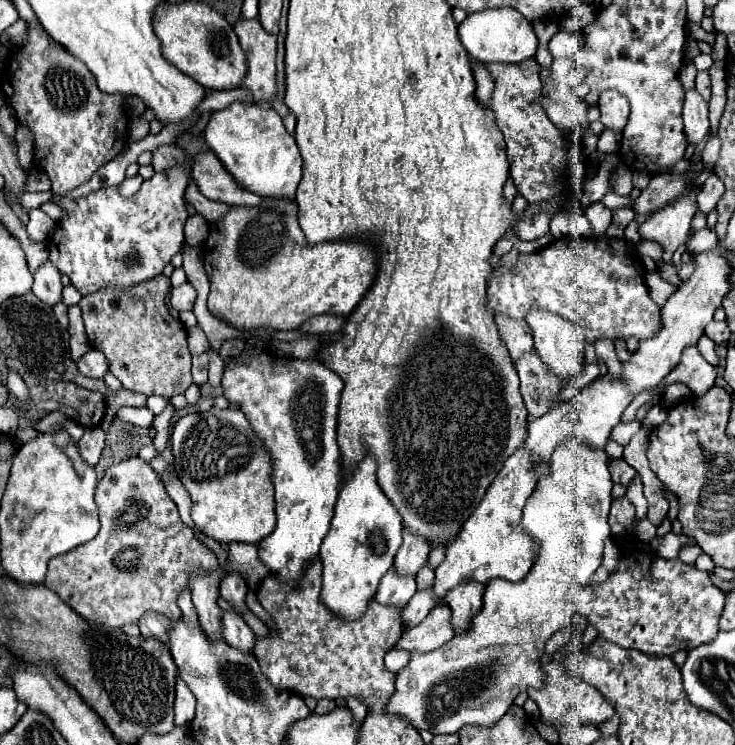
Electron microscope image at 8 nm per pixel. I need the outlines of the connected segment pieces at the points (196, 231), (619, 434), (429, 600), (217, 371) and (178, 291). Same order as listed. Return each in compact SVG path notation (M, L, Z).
M194 214L186 220L186 244L192 246L200 246L204 242L204 238L208 238L208 222L200 216Z
M634 418L632 422L620 422L618 426L616 426L616 430L612 430L612 440L616 440L618 444L622 444L622 446L626 446L628 442L630 442L630 438L640 430L640 420L638 418Z
M428 586L424 590L416 590L416 594L410 598L408 606L402 612L404 628L420 624L426 618L426 614L432 610L432 606L434 606L434 590L432 590L432 586Z
M210 348L210 378L208 378L208 384L212 388L220 386L220 380L222 380L222 372L224 372L224 360Z
M190 282L178 286L178 288L172 288L172 296L170 296L170 302L176 310L192 310L194 302L196 302L196 290Z

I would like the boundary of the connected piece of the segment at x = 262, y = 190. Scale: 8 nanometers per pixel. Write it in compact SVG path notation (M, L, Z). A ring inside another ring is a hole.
M232 102L228 108L212 112L204 140L244 190L272 198L294 198L302 178L300 150L294 136L286 132L278 112L270 106Z

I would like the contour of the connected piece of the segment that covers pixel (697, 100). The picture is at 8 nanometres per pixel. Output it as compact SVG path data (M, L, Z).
M688 90L684 98L684 134L690 144L698 144L706 138L710 130L708 122L708 104L696 94L696 90Z

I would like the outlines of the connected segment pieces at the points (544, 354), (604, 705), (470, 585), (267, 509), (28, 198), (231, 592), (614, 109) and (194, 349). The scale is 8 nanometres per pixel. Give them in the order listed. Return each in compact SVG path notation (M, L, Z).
M530 310L526 314L526 322L534 332L534 348L540 354L542 362L564 382L568 384L574 376L578 376L584 368L584 328L576 326L568 318L560 318L558 314L546 310Z
M546 662L542 666L546 678L542 682L542 688L528 690L528 696L538 704L540 718L546 724L564 724L564 726L580 726L580 724L602 724L604 720L612 718L616 714L616 708L604 694L590 686L588 682L580 680L578 676L572 676L566 672L566 666L562 662Z
M460 582L452 590L446 592L444 602L452 610L452 626L454 632L462 632L468 628L472 616L476 616L482 608L482 594L484 594L484 584L480 582Z
M210 408L206 414L188 414L180 418L172 430L174 468L192 498L194 524L216 542L246 542L258 544L274 532L274 498L272 482L268 482L268 454L254 436L248 420L238 408Z
M25 192L22 195L21 204L26 209L36 209L52 198L52 192Z
M230 572L230 574L228 574L226 578L222 578L222 582L220 582L220 596L222 596L226 602L230 602L230 606L232 606L234 610L246 608L246 604L244 604L246 592L248 592L246 582L244 582L244 578L242 578L240 574L236 574L236 572Z
M612 90L602 92L598 108L600 108L600 122L604 124L604 128L616 130L616 132L624 130L630 108L628 108L628 100L620 92L612 92Z
M194 326L188 330L188 348L192 354L202 354L210 348L210 342L200 326Z

